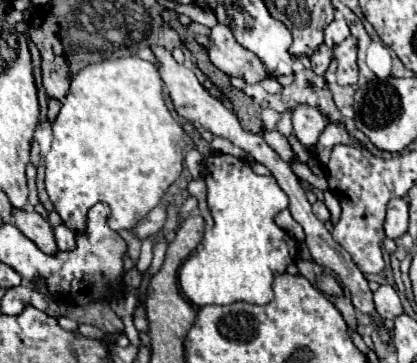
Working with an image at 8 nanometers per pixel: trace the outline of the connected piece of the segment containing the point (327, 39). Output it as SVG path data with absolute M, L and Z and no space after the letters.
M336 16L336 18L328 24L328 28L324 30L324 44L336 46L336 44L340 44L344 38L348 38L348 36L350 36L350 30L348 30L346 20L344 20L342 16Z

